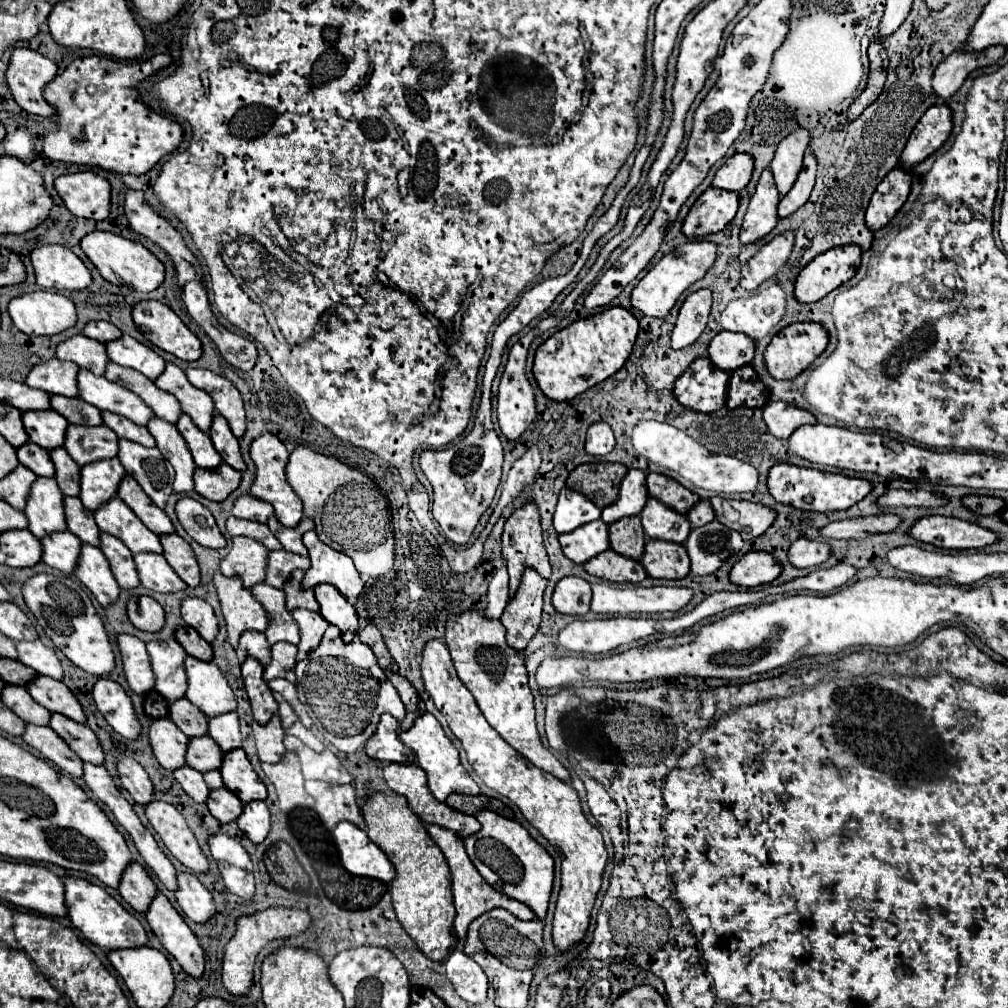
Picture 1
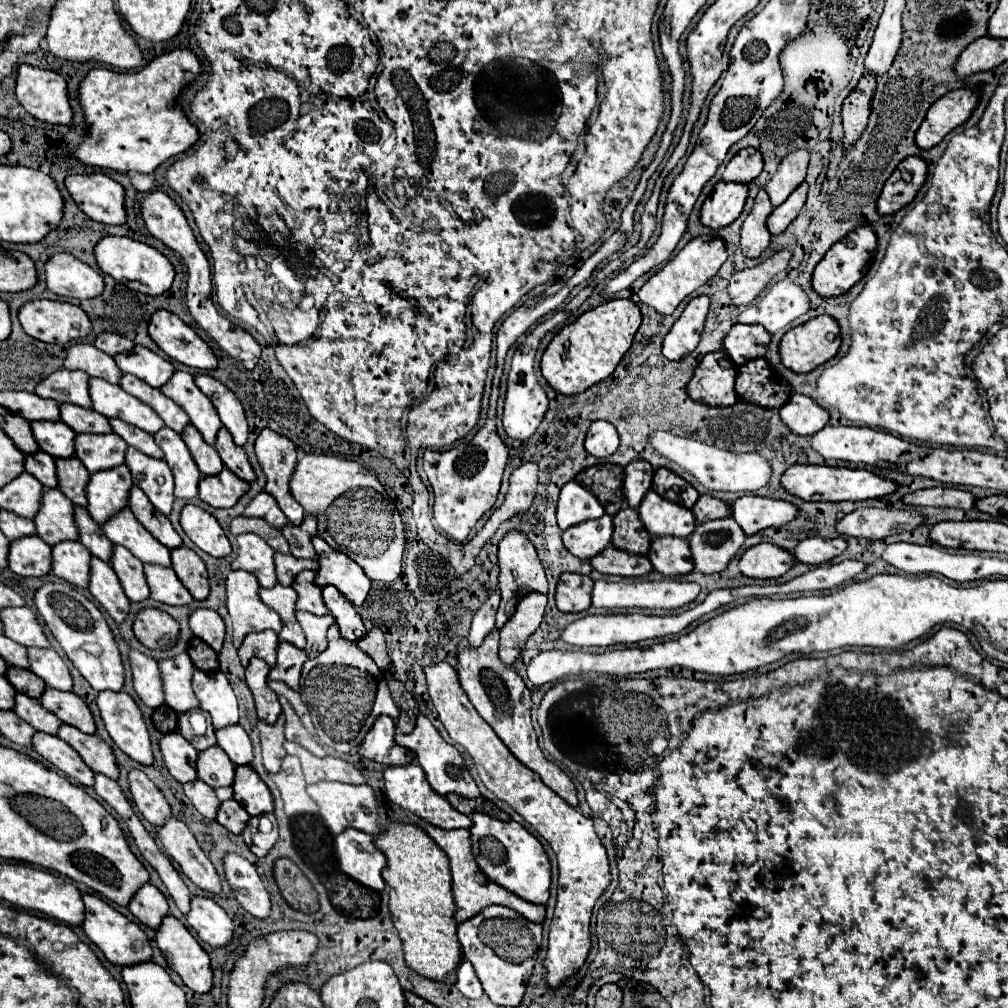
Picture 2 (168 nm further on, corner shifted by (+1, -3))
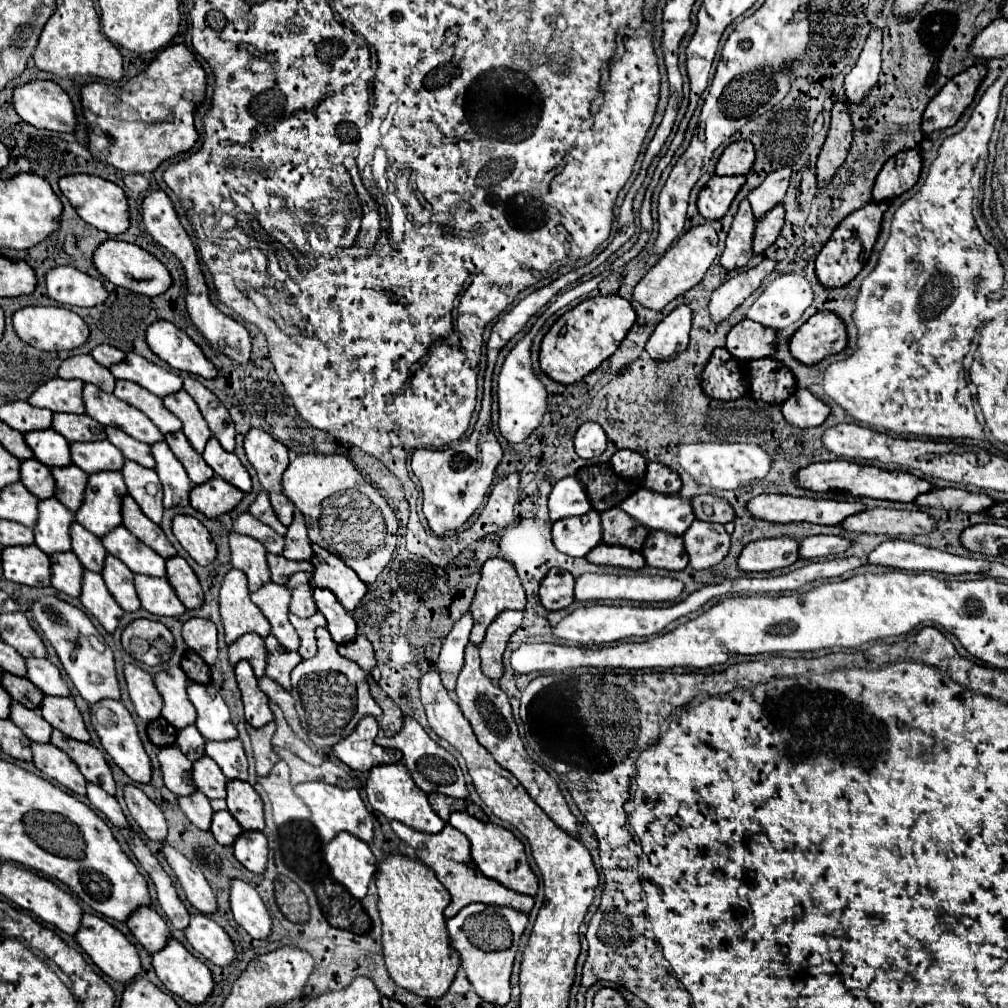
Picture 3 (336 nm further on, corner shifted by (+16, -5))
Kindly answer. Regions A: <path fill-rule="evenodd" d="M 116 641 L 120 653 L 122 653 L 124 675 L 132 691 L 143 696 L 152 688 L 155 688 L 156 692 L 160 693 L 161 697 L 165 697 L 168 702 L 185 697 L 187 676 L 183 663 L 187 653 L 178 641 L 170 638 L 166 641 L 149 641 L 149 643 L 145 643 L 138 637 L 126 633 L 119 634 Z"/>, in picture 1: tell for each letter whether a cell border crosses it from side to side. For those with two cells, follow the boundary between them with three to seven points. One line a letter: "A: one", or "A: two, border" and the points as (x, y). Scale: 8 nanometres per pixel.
A: two, border (145, 643), (144, 647), (154, 678), (154, 687)

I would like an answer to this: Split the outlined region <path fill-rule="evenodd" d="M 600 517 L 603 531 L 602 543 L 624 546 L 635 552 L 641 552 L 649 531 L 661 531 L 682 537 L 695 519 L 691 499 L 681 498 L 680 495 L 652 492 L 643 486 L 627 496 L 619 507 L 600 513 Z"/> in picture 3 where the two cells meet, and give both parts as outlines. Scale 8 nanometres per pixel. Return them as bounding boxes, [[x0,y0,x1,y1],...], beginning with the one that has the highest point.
[[619,486,695,537],[600,507,649,552]]

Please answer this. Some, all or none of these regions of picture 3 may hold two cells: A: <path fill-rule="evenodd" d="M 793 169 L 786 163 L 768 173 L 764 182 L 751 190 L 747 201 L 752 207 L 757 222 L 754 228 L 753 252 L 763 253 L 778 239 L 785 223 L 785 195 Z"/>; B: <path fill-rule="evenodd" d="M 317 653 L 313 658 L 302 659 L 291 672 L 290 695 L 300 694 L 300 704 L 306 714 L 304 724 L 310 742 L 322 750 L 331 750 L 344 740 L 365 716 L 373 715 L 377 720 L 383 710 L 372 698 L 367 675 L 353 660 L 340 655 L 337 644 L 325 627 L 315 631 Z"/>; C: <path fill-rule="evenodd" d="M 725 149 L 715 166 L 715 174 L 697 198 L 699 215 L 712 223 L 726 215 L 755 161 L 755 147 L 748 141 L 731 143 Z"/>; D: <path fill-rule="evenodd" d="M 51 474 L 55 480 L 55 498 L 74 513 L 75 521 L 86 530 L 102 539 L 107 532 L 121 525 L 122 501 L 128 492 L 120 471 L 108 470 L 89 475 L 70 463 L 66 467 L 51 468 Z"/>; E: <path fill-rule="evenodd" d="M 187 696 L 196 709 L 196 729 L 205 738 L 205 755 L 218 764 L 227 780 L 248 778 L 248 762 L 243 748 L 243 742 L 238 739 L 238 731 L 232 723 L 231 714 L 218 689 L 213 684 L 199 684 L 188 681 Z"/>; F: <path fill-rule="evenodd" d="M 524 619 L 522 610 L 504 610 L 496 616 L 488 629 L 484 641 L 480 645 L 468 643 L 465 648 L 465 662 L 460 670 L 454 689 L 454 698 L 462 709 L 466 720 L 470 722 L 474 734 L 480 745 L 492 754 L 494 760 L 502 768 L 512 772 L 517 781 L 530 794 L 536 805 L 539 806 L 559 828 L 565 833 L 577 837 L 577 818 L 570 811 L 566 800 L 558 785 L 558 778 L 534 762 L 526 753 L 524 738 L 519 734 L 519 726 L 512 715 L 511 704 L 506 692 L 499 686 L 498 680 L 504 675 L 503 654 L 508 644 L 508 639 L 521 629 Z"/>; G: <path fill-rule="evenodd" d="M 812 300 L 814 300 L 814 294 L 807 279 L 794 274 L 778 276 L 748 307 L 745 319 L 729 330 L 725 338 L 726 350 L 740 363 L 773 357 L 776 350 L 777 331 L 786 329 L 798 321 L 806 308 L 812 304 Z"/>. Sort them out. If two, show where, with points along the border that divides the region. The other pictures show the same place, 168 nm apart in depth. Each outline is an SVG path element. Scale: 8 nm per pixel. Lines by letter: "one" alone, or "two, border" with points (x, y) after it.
A: two, border (783, 203), (775, 205), (757, 219)
B: one
C: two, border (714, 174), (729, 175), (744, 176)
D: two, border (89, 475), (85, 483), (81, 503), (75, 510), (75, 513)
E: two, border (237, 737), (226, 740), (205, 741)
F: two, border (479, 645), (480, 669), (497, 682)
G: two, border (745, 319), (755, 320), (762, 325), (777, 330)

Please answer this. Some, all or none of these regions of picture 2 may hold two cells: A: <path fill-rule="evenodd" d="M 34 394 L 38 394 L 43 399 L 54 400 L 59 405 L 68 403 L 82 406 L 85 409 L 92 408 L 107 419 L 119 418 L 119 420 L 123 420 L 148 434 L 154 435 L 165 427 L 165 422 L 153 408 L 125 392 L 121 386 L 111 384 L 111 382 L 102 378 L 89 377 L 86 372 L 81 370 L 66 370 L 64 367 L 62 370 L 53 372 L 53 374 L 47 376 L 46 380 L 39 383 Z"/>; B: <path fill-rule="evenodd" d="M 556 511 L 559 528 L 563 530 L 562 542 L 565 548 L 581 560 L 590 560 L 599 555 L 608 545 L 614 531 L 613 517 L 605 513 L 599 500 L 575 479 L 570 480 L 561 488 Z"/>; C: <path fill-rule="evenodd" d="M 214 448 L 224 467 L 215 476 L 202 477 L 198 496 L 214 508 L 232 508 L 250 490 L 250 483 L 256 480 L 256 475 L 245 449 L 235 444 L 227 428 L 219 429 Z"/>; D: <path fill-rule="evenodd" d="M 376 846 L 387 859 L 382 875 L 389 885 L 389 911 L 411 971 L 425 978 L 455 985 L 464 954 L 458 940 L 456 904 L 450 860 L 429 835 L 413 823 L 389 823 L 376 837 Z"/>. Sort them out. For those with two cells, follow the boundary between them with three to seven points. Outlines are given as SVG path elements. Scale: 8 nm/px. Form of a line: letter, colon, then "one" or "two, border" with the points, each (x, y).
A: two, border (90, 377), (88, 379), (88, 392), (92, 407)
B: two, border (605, 513), (593, 519), (586, 519), (575, 523), (563, 530)
C: two, border (224, 467), (226, 466), (239, 477), (250, 482)
D: one

